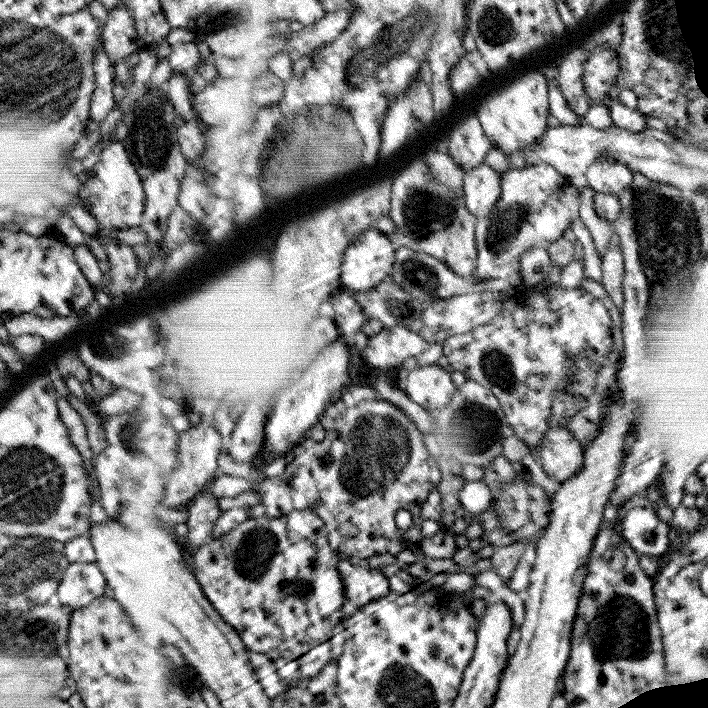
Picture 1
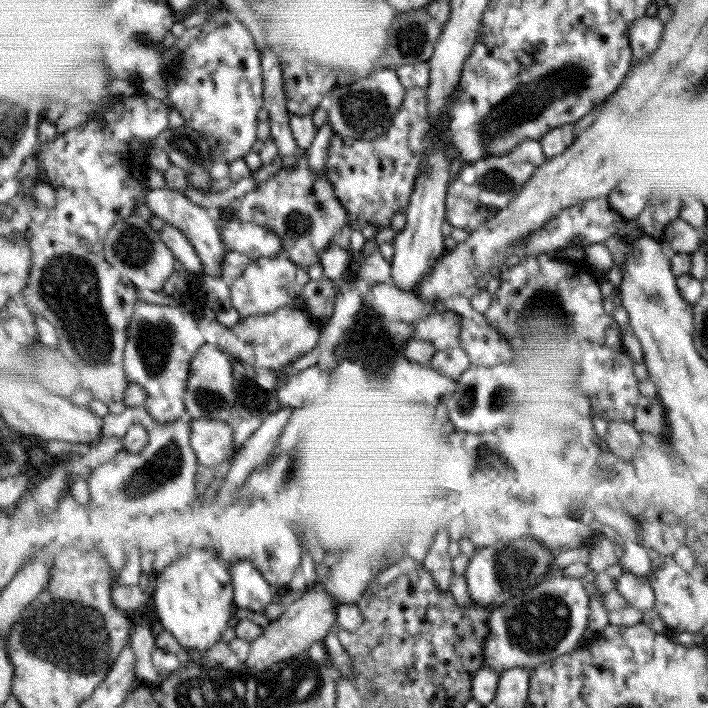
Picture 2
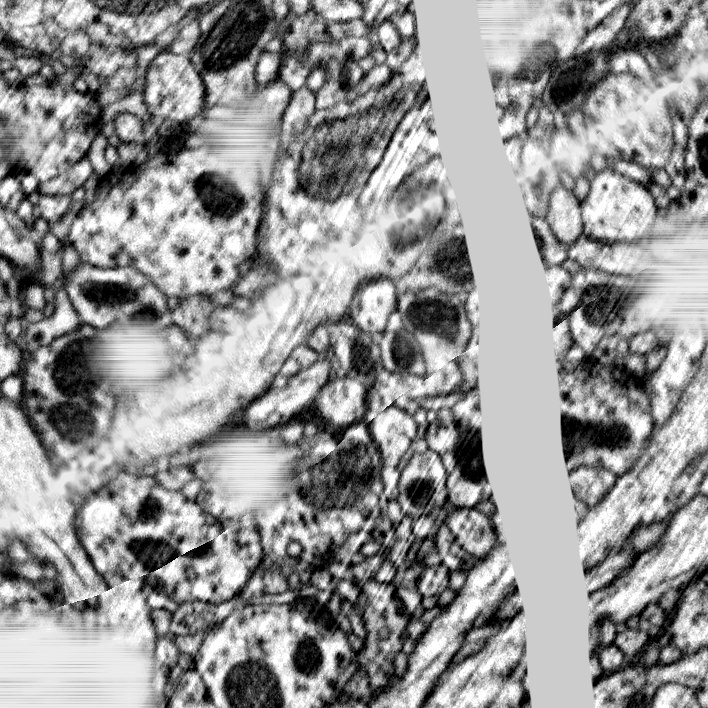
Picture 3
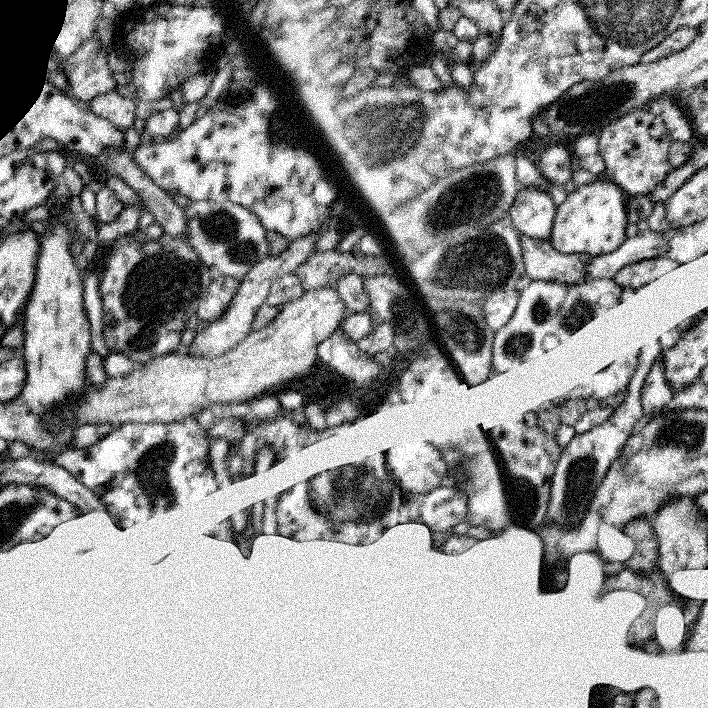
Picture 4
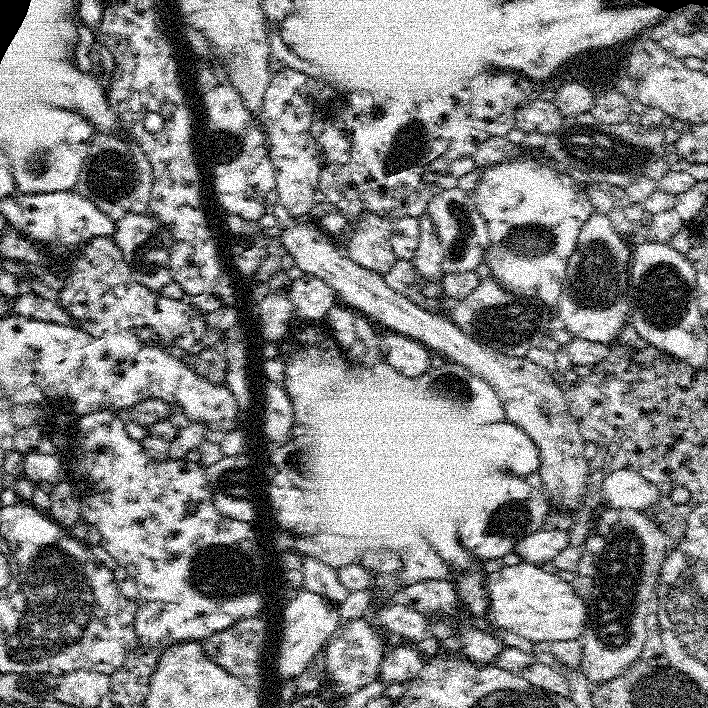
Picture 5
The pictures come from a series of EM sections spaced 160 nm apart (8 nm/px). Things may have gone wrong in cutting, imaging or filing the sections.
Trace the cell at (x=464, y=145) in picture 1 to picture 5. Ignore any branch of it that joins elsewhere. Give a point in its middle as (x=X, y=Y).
(x=541, y=547)

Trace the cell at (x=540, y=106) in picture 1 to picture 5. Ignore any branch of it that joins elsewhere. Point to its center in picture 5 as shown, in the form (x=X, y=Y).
(x=527, y=600)

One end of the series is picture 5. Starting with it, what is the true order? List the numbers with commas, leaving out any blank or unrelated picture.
5, 2, 4, 3, 1

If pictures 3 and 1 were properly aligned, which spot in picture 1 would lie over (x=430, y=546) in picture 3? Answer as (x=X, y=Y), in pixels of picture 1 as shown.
(x=505, y=478)

